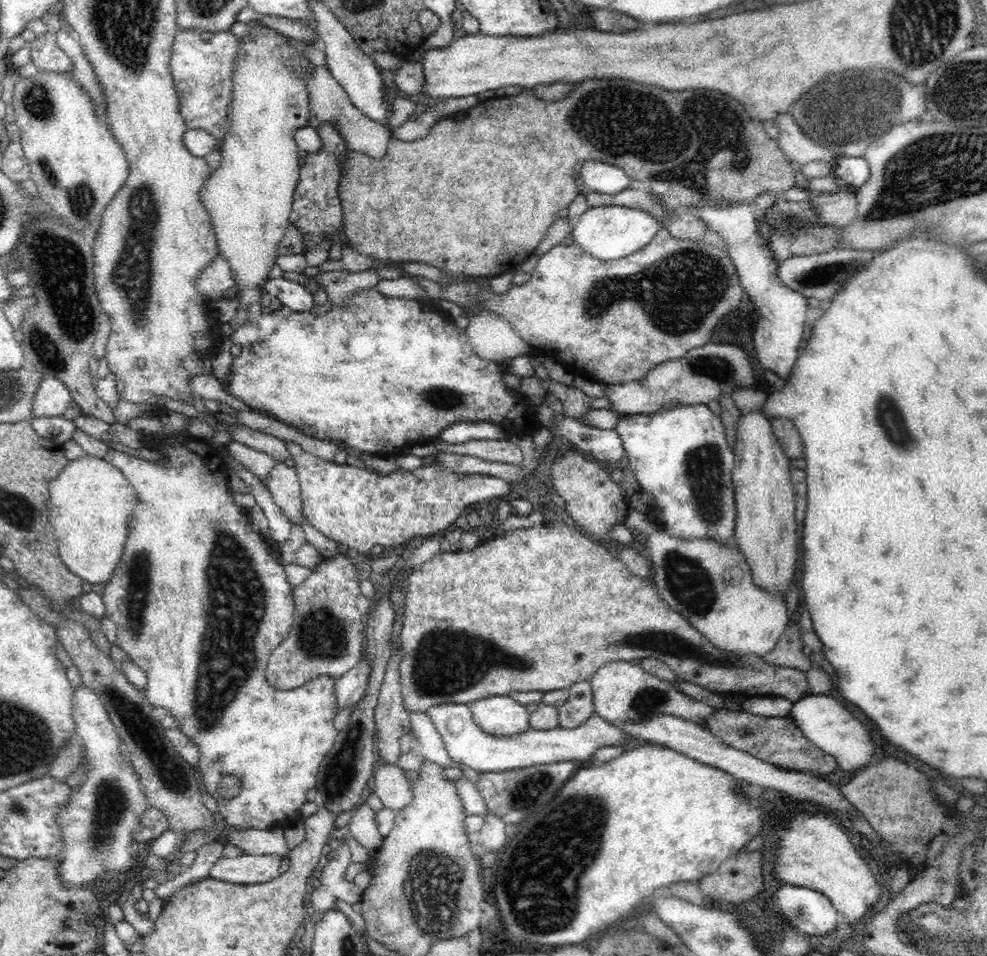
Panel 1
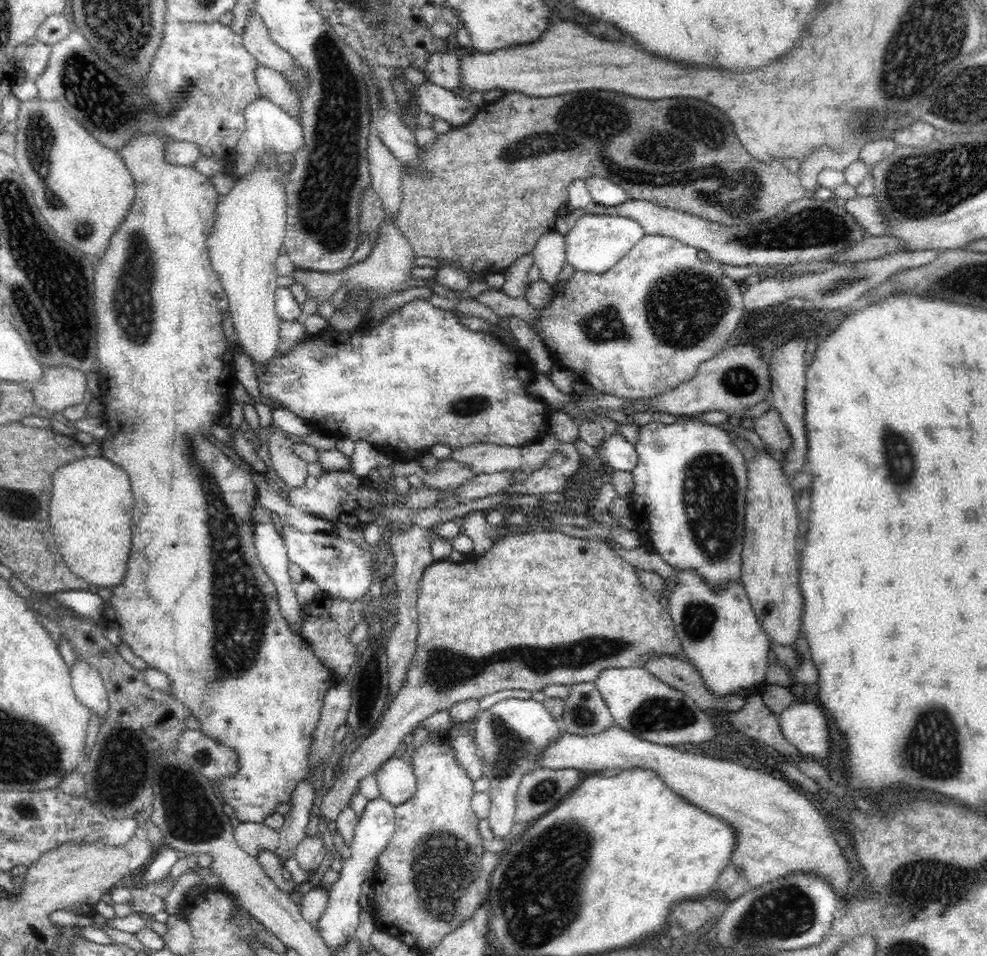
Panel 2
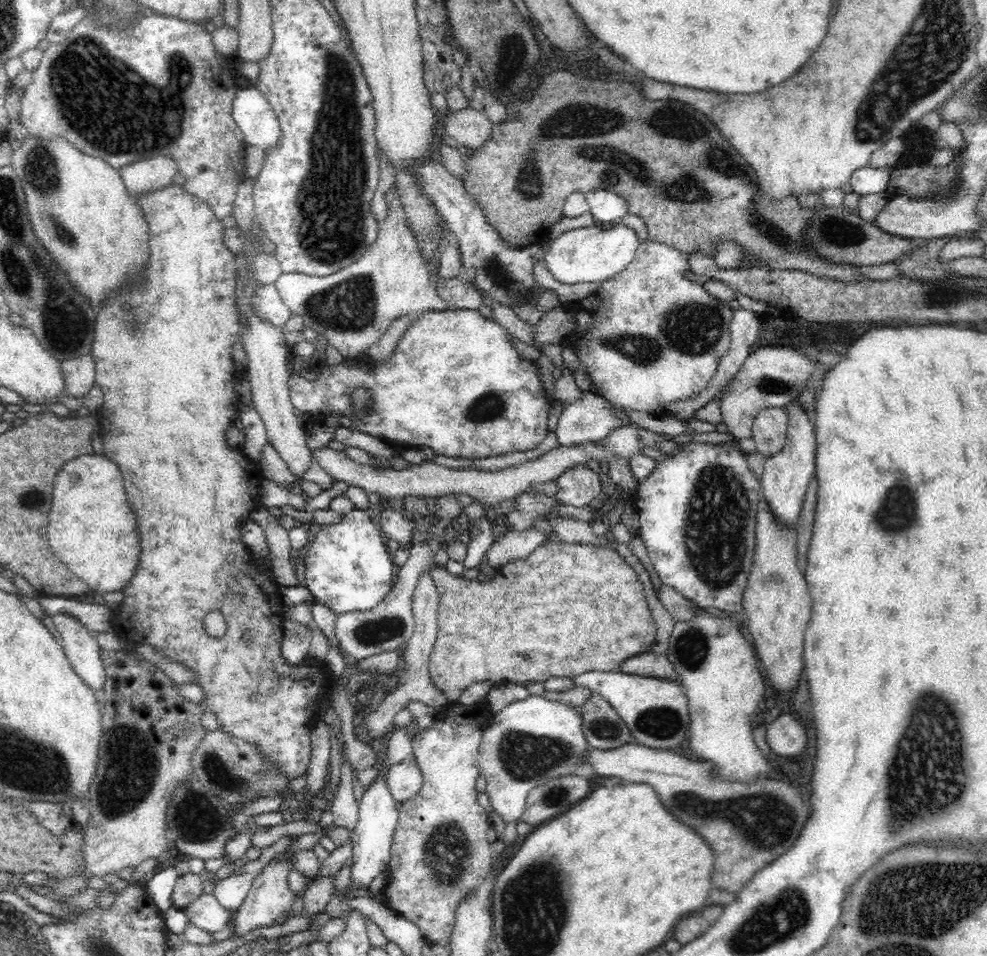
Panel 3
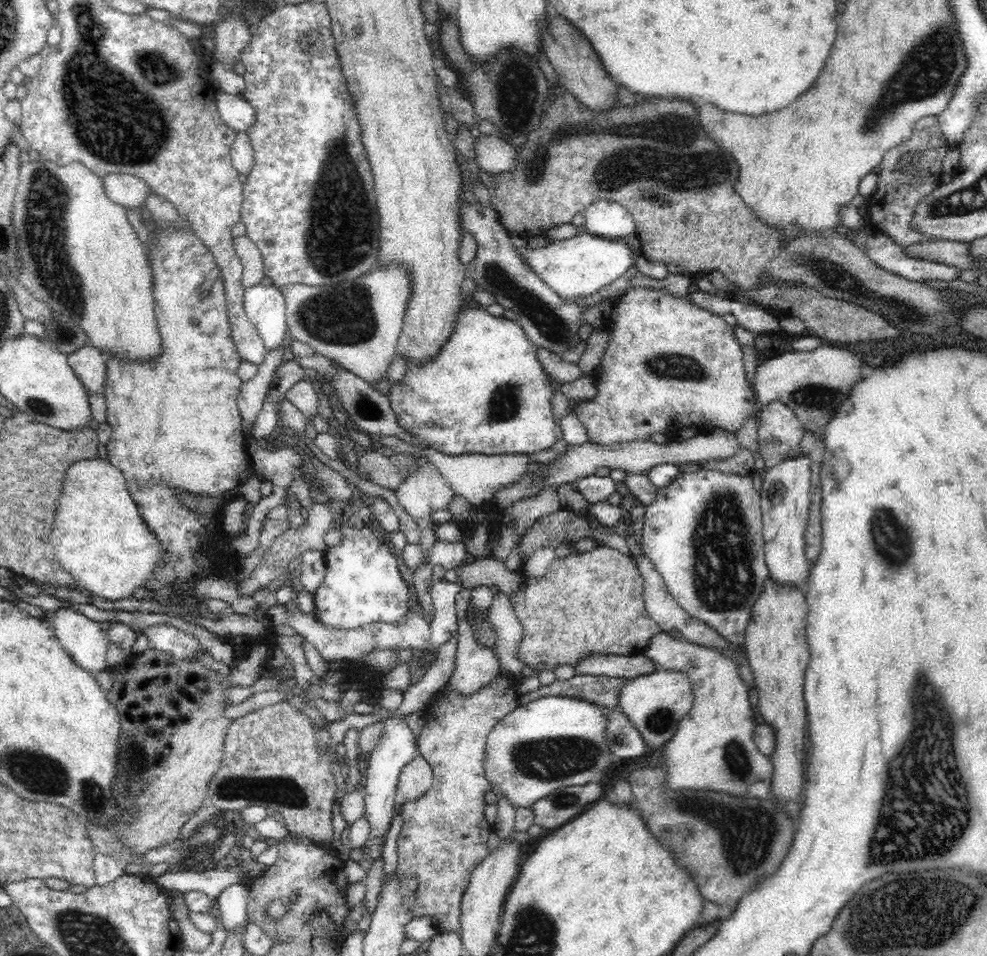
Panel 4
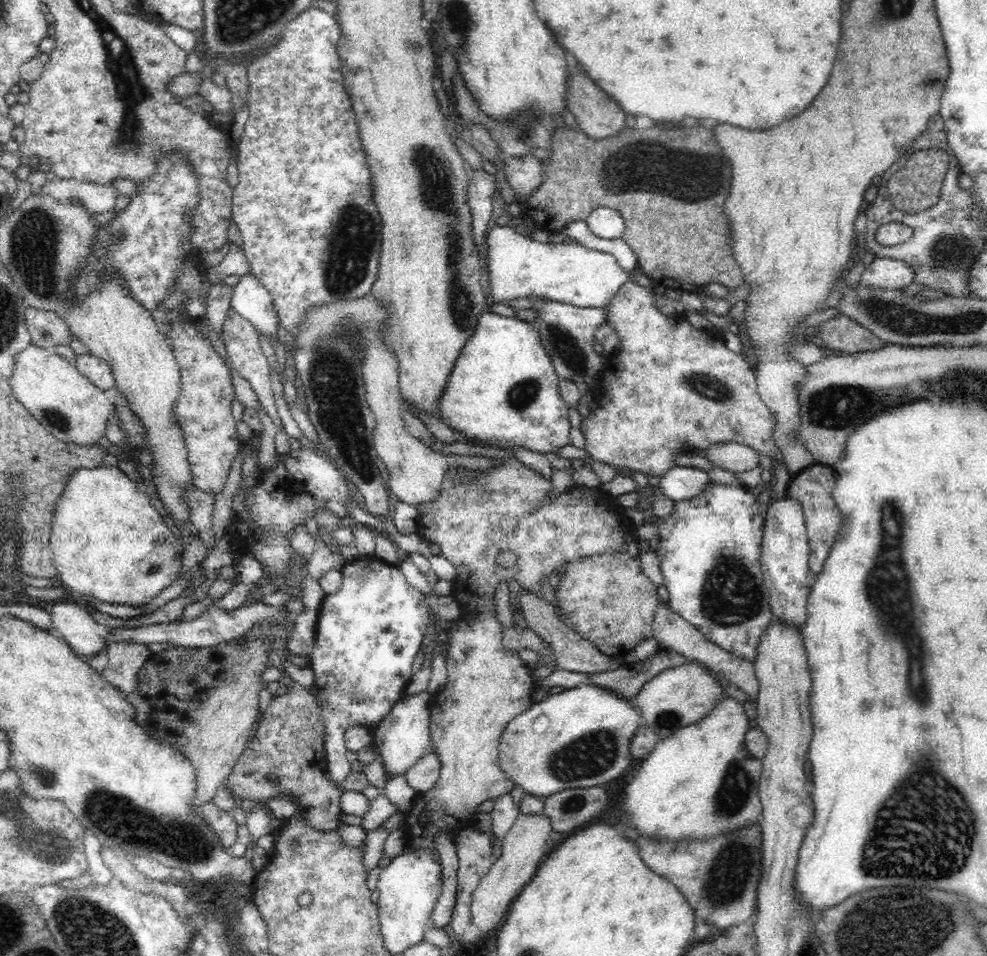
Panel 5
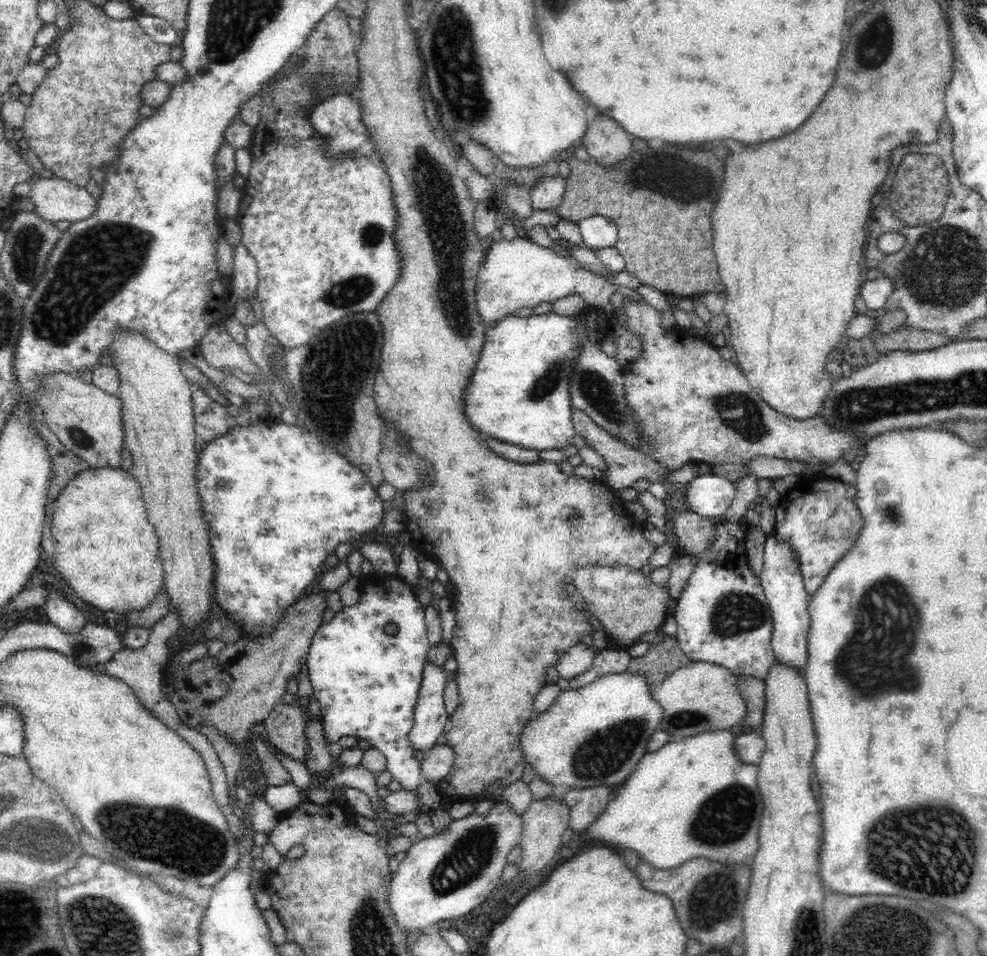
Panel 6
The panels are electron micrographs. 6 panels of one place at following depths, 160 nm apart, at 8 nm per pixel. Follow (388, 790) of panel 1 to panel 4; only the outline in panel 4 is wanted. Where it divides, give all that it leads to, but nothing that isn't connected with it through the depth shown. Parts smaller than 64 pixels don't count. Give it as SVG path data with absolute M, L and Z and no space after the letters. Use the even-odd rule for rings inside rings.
M418 754L413 762L402 768L398 778L397 794L394 812L397 812L406 802L411 802L426 794L434 786L434 771L430 763Z

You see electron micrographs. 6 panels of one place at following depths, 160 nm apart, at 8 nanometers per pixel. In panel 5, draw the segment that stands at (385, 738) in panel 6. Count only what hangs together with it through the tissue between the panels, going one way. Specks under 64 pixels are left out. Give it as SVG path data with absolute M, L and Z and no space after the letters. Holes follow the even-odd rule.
M360 558L348 561L341 570L343 576L339 591L324 597L319 608L316 640L308 656L308 665L314 674L312 687L318 694L320 723L324 725L324 751L330 779L342 790L351 767L346 759L346 739L344 734L350 727L375 728L389 717L390 711L400 702L405 688L412 678L412 663L419 652L427 630L428 605L424 595L408 584L406 577L396 565L386 564L374 558Z

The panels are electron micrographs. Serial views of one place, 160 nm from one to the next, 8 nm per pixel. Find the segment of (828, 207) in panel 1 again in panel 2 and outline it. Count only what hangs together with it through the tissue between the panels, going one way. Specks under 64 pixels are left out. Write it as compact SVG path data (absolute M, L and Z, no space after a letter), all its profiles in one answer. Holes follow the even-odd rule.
M858 196L848 199L844 207L869 236L885 235L887 225L884 224L883 217L879 216L879 202L874 196Z

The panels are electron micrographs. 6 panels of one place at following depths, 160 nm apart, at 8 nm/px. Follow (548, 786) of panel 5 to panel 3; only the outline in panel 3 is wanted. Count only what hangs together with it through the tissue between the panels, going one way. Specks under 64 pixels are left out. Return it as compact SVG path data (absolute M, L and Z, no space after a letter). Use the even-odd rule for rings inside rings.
M528 695L494 714L483 730L479 746L479 770L487 782L492 808L506 823L521 819L528 794L554 778L576 776L577 768L588 763L590 748L579 709L554 702L542 695Z

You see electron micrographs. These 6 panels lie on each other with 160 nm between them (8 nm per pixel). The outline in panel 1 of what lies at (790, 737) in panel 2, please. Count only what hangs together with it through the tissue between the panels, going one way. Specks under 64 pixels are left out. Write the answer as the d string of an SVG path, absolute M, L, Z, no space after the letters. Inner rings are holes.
M818 695L800 698L792 704L788 717L810 742L832 756L837 766L846 772L854 770L856 766L868 764L872 754L876 754L874 750L876 742L874 742L870 730L860 720L856 720L856 716L852 716L852 712L840 700Z

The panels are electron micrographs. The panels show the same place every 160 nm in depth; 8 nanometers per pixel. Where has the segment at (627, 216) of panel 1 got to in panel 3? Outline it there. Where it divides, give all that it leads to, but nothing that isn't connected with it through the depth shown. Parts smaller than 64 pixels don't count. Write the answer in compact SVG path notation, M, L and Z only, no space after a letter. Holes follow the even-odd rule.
M622 223L609 227L594 224L569 230L555 238L545 251L544 261L548 272L560 284L604 283L614 279L634 260L638 245L636 233Z

